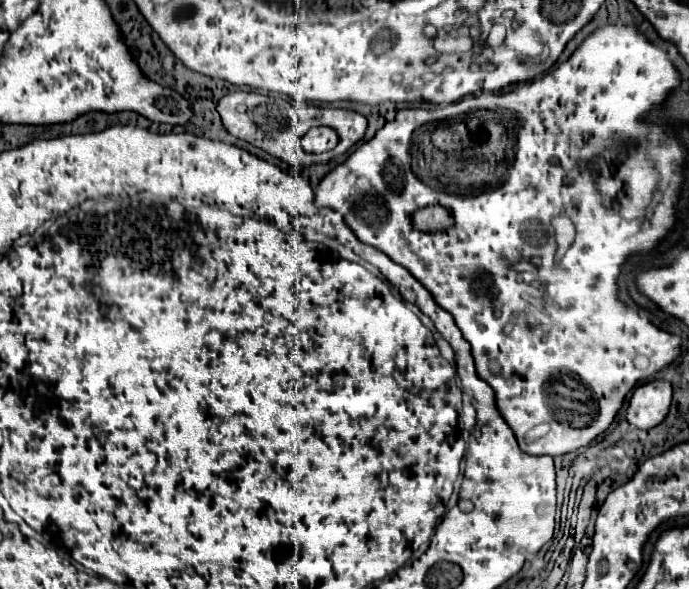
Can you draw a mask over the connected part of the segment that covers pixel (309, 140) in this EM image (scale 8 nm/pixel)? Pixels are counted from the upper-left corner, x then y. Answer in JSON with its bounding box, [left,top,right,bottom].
[301,127,337,153]

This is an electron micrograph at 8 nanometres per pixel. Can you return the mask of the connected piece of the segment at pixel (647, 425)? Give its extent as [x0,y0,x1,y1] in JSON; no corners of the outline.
[627,379,671,429]

